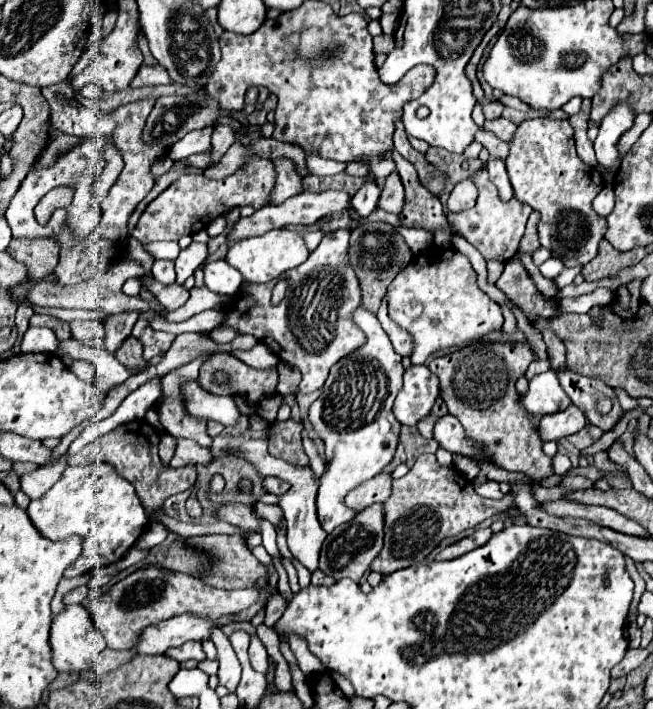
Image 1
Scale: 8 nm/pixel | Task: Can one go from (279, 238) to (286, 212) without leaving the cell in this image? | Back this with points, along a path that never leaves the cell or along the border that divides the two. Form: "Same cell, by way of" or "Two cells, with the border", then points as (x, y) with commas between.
Two cells, with the border (229, 246), (231, 246), (233, 243), (237, 243), (237, 241), (248, 239), (249, 237), (264, 235), (265, 233), (271, 232), (273, 229), (286, 228)

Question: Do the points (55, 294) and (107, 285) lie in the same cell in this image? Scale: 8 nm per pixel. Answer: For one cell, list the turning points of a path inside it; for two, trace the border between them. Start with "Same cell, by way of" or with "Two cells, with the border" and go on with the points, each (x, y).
Same cell, by way of (81, 291)

